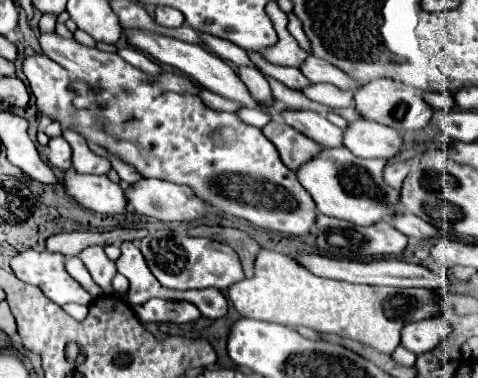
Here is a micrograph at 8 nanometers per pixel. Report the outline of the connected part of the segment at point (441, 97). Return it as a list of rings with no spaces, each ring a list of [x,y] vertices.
[[[426,92],[424,100],[434,108],[434,110],[452,110],[456,108],[456,100],[450,92]]]

